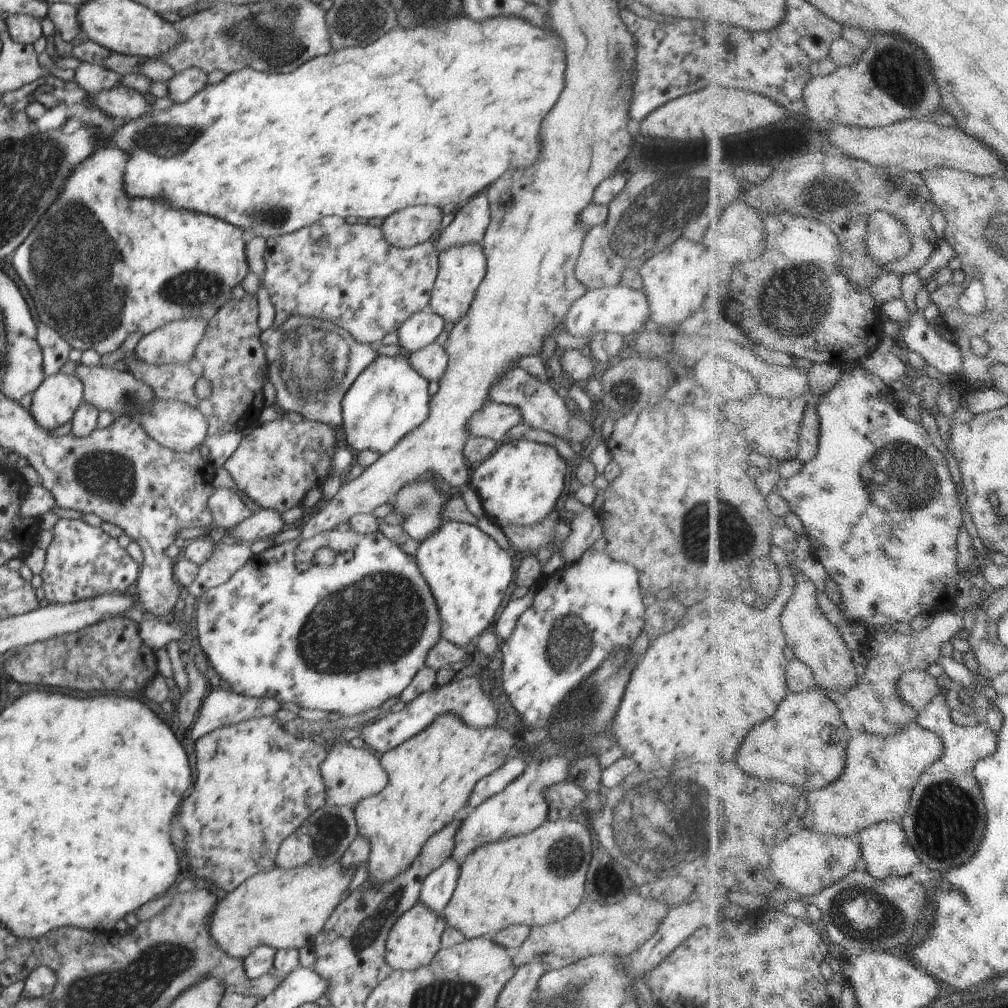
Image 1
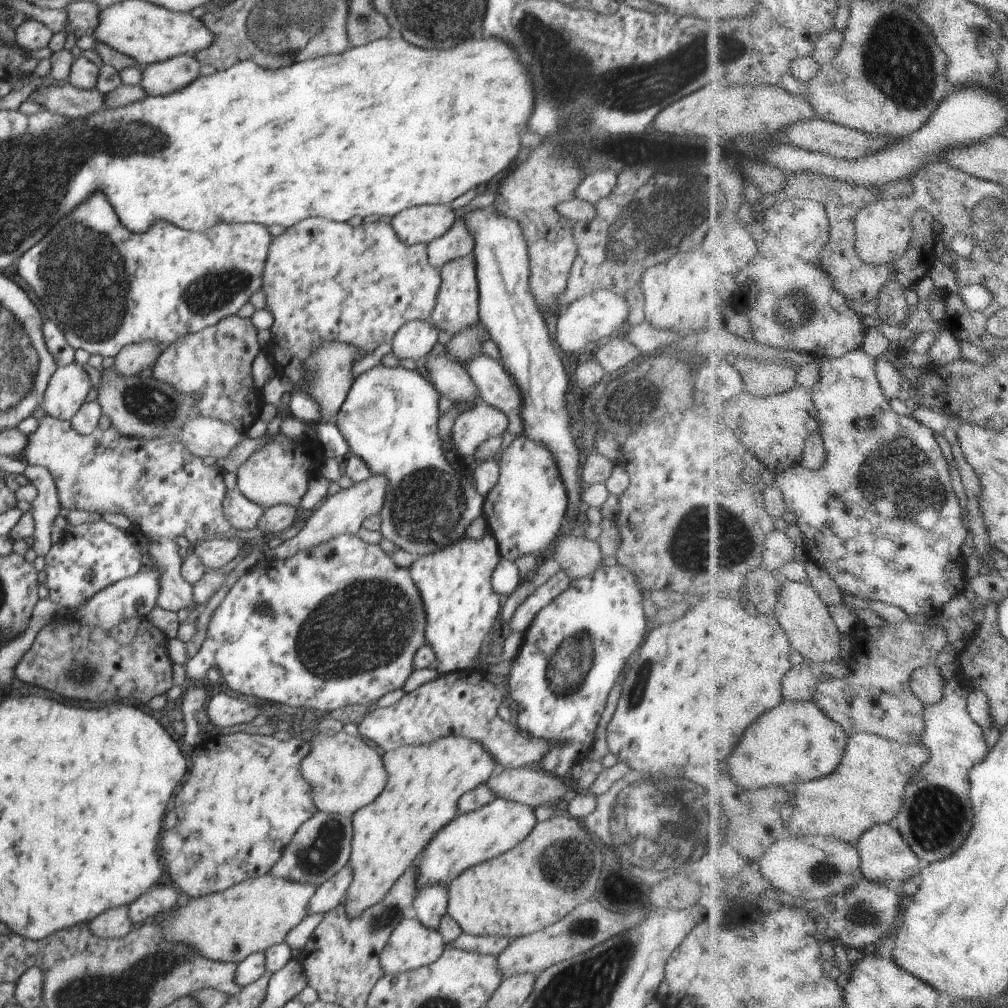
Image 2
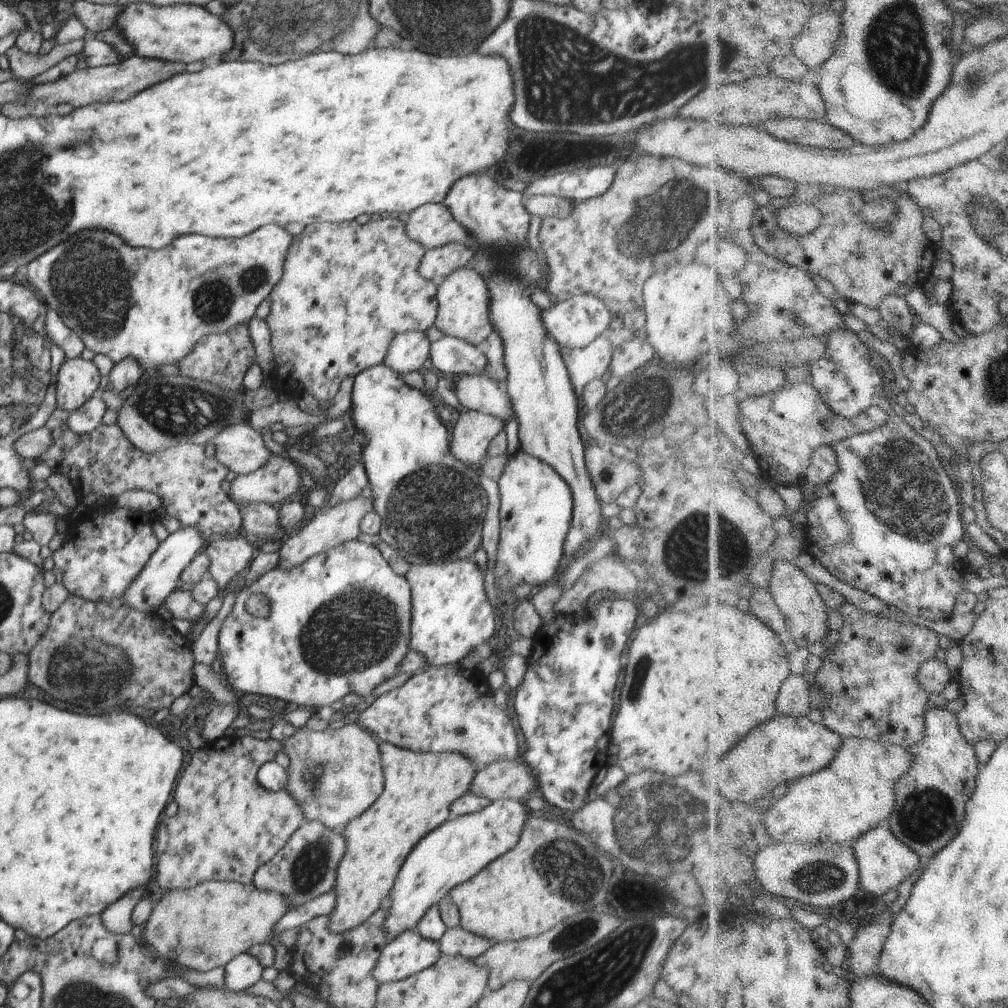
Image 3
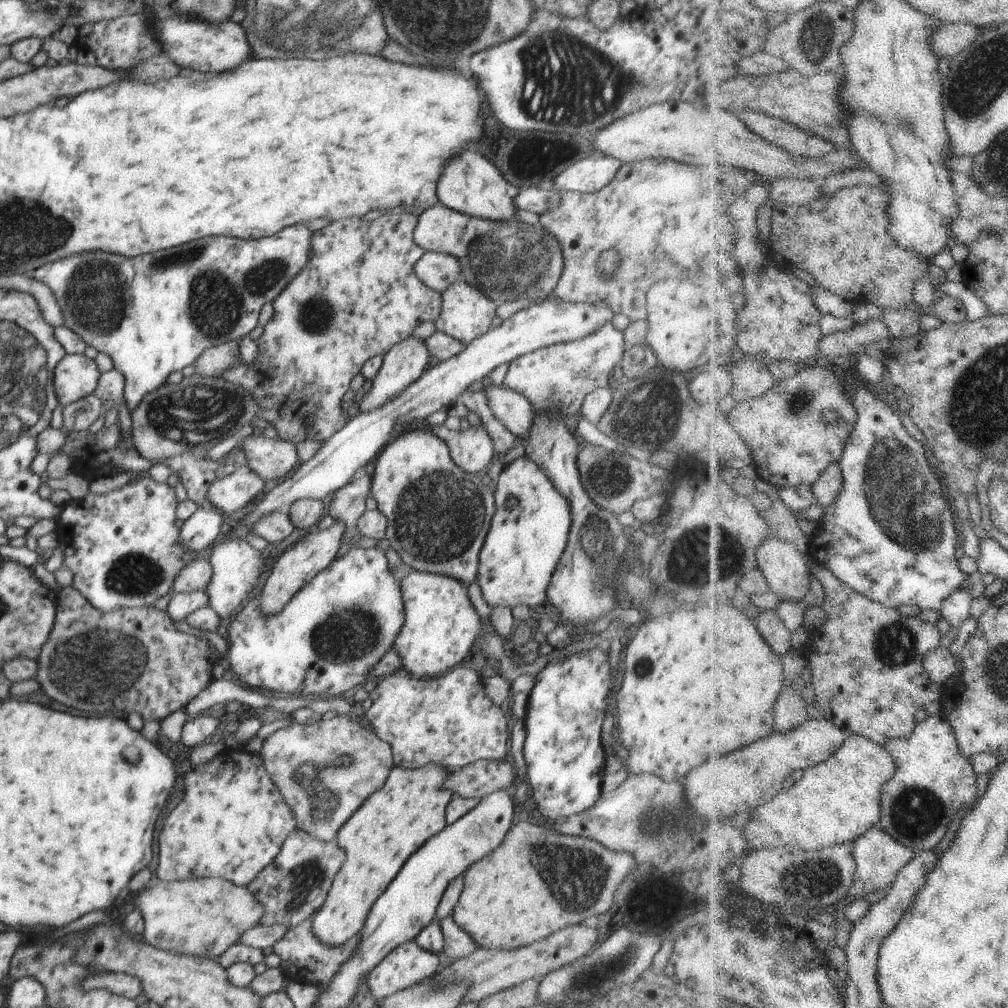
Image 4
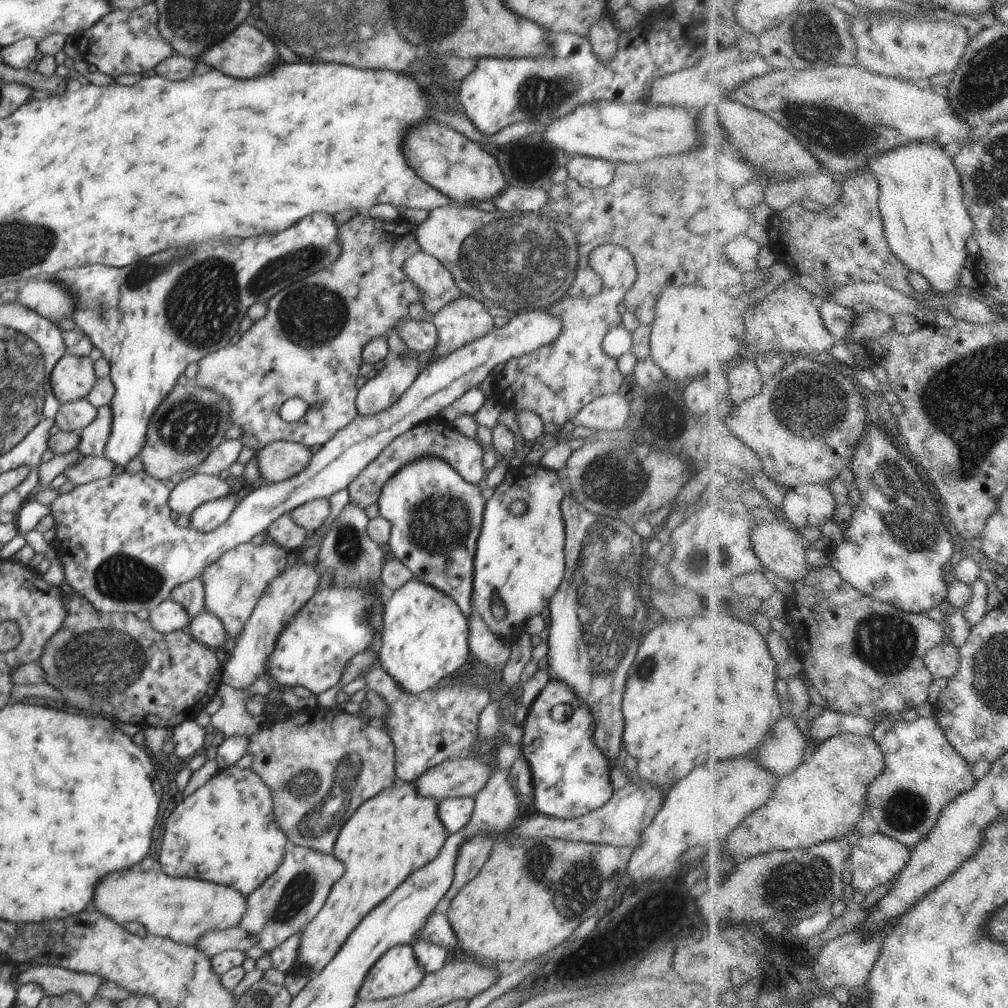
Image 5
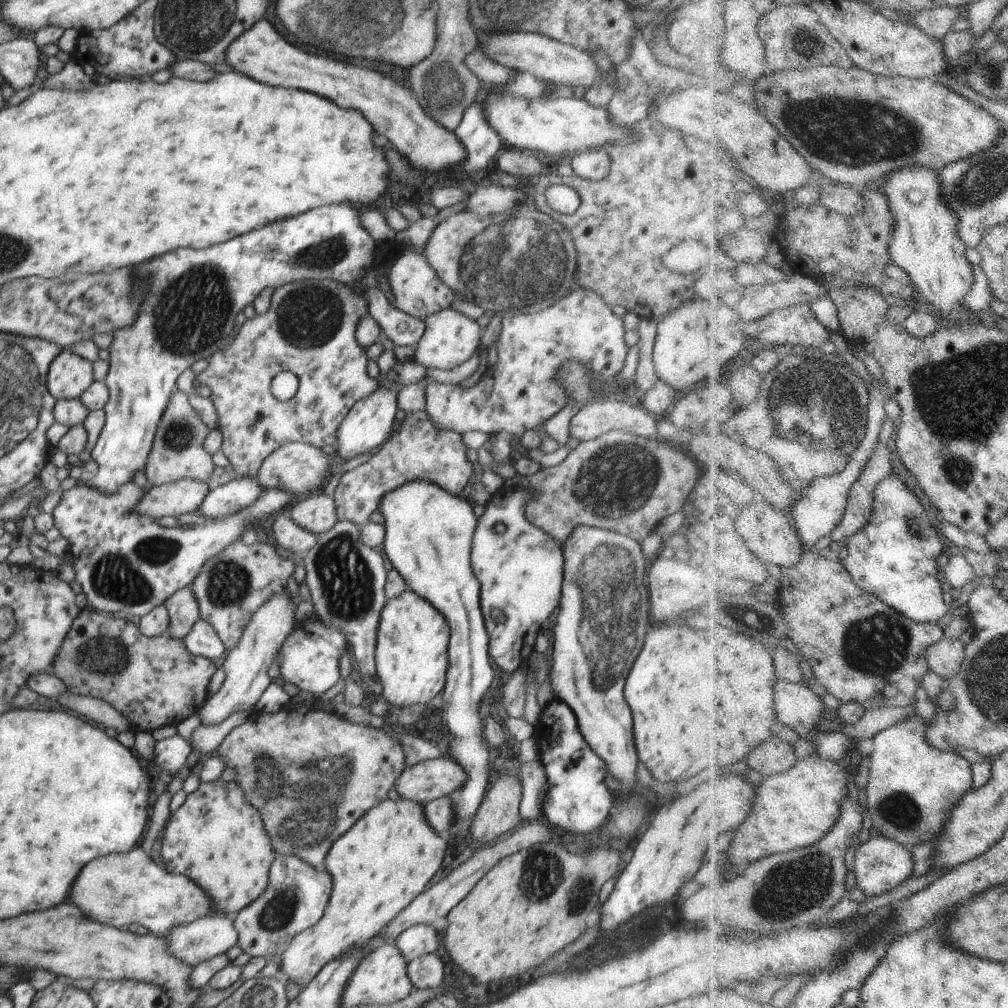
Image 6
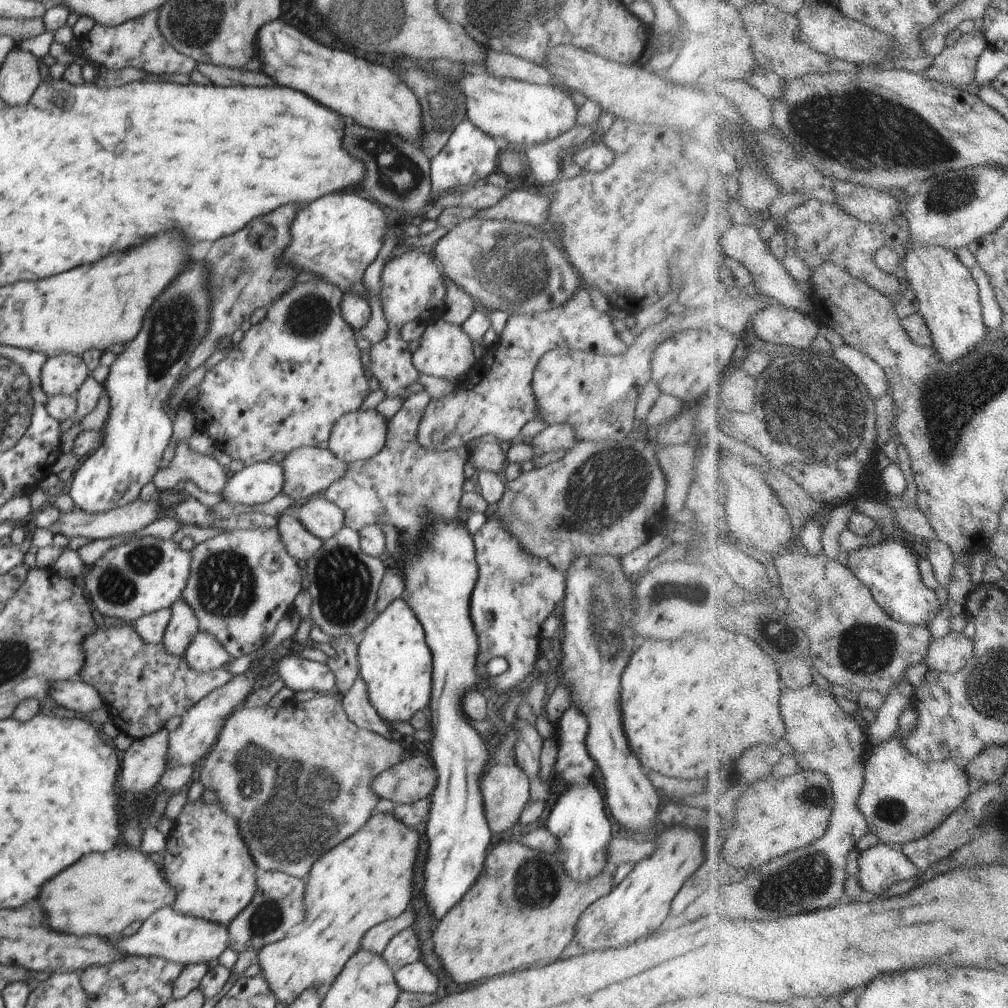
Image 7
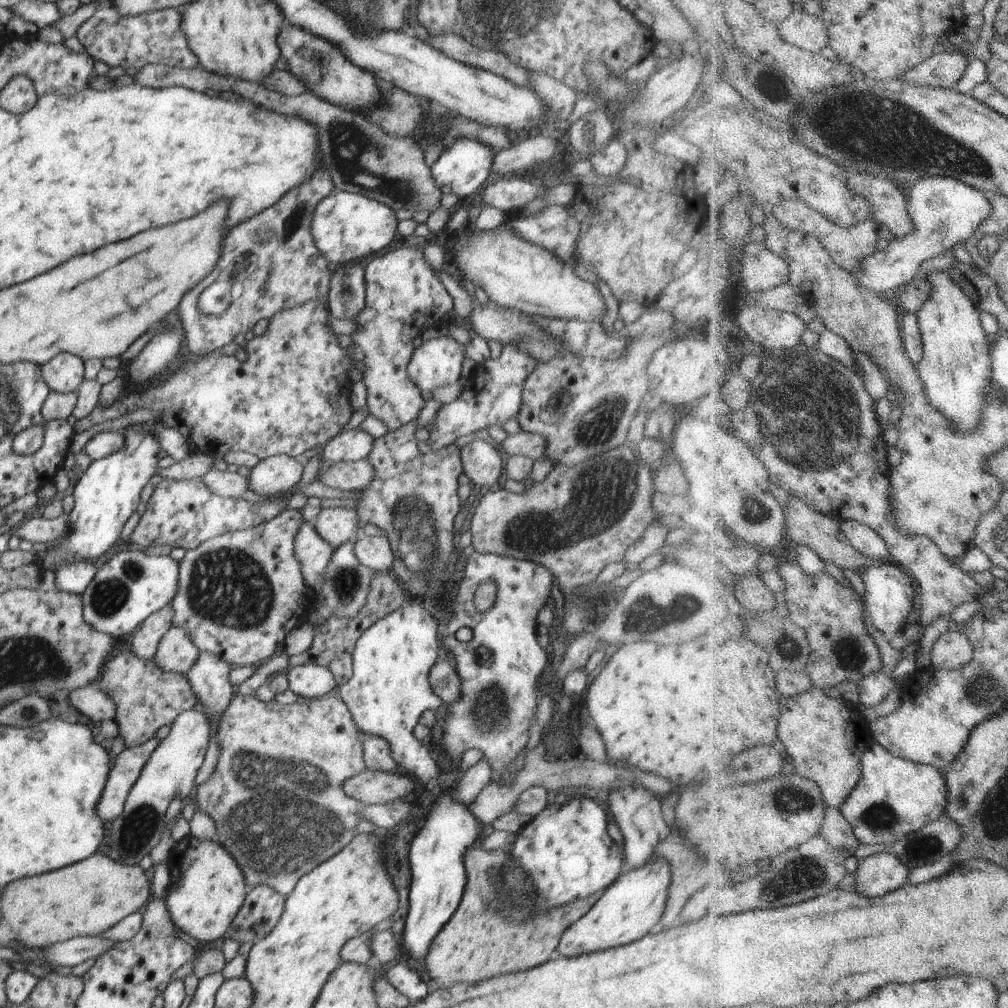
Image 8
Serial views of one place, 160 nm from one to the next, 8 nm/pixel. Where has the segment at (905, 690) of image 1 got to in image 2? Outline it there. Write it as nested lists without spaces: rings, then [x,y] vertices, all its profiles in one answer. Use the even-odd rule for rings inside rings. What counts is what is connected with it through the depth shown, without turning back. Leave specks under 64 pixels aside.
[[[932,665],[919,668],[913,674],[912,686],[916,696],[931,705],[939,703],[945,697],[948,680],[942,676],[939,666]]]

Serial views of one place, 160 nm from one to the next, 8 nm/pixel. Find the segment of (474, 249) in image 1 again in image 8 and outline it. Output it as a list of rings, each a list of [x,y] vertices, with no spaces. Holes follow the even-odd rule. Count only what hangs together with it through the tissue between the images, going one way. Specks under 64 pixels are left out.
[[[440,336],[423,342],[415,348],[412,358],[407,366],[408,376],[419,390],[434,392],[435,388],[446,387],[447,384],[454,384],[460,380],[462,372],[462,362],[464,362],[464,347],[453,337]]]

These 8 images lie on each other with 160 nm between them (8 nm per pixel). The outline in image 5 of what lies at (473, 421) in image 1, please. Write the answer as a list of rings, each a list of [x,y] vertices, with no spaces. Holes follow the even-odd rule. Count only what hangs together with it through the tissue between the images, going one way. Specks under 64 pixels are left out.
[[[435,417],[432,418],[432,420],[420,422],[420,424],[416,424],[414,428],[406,430],[406,432],[400,434],[395,440],[392,440],[392,442],[348,484],[348,504],[354,502],[354,504],[360,506],[362,510],[366,510],[378,502],[384,484],[388,482],[396,472],[400,472],[400,468],[404,468],[406,464],[410,464],[410,462],[414,462],[414,460],[420,460],[420,458],[424,458],[424,456],[436,456],[436,458],[448,462],[448,464],[458,472],[458,475],[464,478],[465,482],[478,485],[485,471],[484,466],[482,466],[483,454],[483,445],[477,439],[472,440],[472,438],[467,438],[458,431],[456,432],[452,422],[446,420],[446,418]]]

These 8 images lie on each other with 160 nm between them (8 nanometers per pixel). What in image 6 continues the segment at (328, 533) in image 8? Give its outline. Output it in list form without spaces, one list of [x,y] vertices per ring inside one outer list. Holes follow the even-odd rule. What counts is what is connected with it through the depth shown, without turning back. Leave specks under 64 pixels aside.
[[[321,491],[295,500],[287,511],[296,524],[316,536],[330,531],[338,522],[335,501]]]

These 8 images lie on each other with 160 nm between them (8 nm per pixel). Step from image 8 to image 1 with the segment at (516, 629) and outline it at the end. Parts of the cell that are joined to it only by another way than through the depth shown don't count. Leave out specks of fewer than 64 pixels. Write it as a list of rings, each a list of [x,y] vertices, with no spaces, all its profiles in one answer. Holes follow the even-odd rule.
[[[516,439],[499,442],[496,450],[473,471],[470,484],[481,499],[483,511],[489,520],[497,526],[531,525],[538,523],[548,516],[556,516],[554,506],[564,488],[566,480],[565,460],[558,454],[552,444],[539,441],[529,441],[528,439]]]

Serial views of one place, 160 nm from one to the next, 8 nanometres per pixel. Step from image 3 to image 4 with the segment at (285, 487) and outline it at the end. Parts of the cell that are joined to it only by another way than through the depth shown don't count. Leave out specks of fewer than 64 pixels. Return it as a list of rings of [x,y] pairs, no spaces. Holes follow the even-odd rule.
[[[238,466],[232,474],[220,473],[210,484],[206,496],[212,506],[225,514],[231,514],[244,508],[250,500],[254,500],[254,497],[262,492],[265,484],[264,480],[247,466]]]

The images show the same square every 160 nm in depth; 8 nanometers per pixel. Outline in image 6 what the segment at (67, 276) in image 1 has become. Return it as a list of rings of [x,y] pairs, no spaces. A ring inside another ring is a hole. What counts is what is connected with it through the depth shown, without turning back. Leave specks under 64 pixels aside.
[[[342,202],[268,224],[264,228],[252,230],[250,234],[238,236],[230,242],[216,244],[206,250],[180,248],[134,270],[136,278],[150,280],[150,288],[140,304],[140,312],[134,324],[130,324],[128,328],[118,328],[114,332],[114,340],[109,347],[108,375],[104,381],[109,391],[109,400],[103,409],[106,412],[105,424],[91,451],[98,470],[94,475],[75,473],[75,486],[96,488],[96,492],[102,492],[102,496],[112,496],[118,488],[132,482],[137,472],[148,468],[148,454],[152,452],[152,444],[164,410],[177,388],[178,377],[195,362],[210,359],[214,353],[232,342],[230,334],[234,330],[237,315],[245,310],[246,305],[252,305],[264,288],[278,289],[284,284],[304,280],[334,280],[350,288],[360,288],[368,302],[369,314],[394,345],[414,346],[418,343],[424,335],[424,320],[395,308],[378,286],[370,288],[360,284],[368,268],[372,268],[376,245],[374,238],[360,224],[360,208],[350,208],[347,203]]]

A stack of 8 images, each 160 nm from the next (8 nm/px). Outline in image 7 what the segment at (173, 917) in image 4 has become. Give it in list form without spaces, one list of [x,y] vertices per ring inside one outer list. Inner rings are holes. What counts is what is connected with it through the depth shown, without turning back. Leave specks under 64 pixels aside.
[[[115,846],[104,854],[88,854],[50,880],[40,900],[48,912],[48,924],[76,936],[113,937],[135,921],[144,922],[164,906],[172,907],[176,890],[168,886],[150,856],[137,848]]]

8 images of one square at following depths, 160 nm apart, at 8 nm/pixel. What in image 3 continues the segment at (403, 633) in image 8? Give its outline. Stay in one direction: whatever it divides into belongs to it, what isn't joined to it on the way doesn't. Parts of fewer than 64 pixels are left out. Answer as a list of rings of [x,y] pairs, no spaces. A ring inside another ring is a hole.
[[[470,558],[462,560],[451,560],[443,563],[426,563],[411,565],[410,570],[405,574],[408,582],[411,586],[411,635],[409,648],[418,652],[421,652],[427,658],[427,664],[440,667],[440,666],[454,666],[459,663],[460,660],[466,658],[476,647],[479,647],[482,643],[489,643],[490,638],[493,636],[496,630],[496,617],[495,607],[492,606],[486,591],[484,591],[484,571]]]

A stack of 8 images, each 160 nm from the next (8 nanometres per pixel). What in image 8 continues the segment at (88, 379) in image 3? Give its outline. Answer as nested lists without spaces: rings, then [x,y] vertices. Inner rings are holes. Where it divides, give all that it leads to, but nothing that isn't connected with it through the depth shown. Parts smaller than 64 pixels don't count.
[[[64,352],[41,367],[41,375],[50,391],[76,392],[85,378],[85,363],[79,356]]]

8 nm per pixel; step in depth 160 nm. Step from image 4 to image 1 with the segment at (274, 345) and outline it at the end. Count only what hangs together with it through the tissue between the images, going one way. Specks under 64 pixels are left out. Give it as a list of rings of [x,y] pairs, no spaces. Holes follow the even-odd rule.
[[[332,216],[318,224],[300,228],[292,234],[267,238],[265,244],[265,271],[261,276],[262,286],[268,289],[274,305],[275,324],[281,325],[290,315],[316,317],[337,324],[348,331],[358,342],[375,346],[415,312],[429,307],[431,292],[437,279],[439,255],[432,241],[401,249],[390,246],[382,238],[382,230],[372,224],[350,226],[348,222]]]

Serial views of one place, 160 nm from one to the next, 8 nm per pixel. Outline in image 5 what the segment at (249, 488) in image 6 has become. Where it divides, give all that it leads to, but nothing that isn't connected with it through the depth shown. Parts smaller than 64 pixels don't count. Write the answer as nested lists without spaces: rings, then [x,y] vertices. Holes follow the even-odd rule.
[[[236,486],[228,496],[201,504],[190,514],[189,527],[200,532],[210,532],[219,528],[232,515],[237,508],[237,493],[240,486]]]

